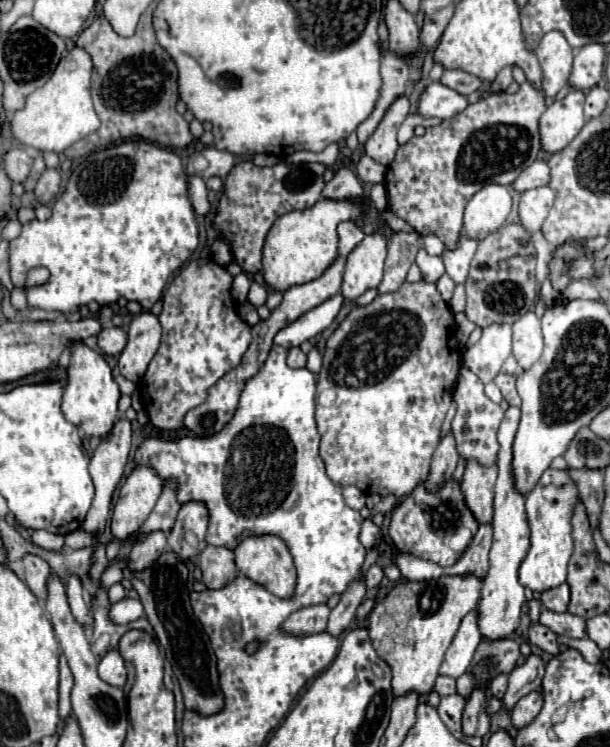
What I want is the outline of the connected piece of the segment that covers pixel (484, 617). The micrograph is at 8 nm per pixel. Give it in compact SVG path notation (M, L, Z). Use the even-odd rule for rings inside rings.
M508 407L506 415L502 419L502 425L498 429L498 441L500 441L500 453L498 453L498 481L496 481L496 497L494 497L494 541L490 547L490 571L484 579L482 587L482 599L478 603L478 627L480 633L488 639L502 639L516 631L520 621L520 607L526 603L524 587L518 583L518 567L528 553L530 547L530 531L528 531L528 519L524 509L524 495L516 493L512 487L512 445L520 422L520 409Z

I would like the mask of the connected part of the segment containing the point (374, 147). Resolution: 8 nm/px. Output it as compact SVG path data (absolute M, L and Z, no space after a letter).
M400 97L392 103L388 113L380 121L380 125L376 127L374 135L366 141L366 145L364 145L366 155L370 155L374 161L378 161L382 165L392 163L396 149L400 147L396 141L396 131L398 131L400 123L406 119L408 109L410 109L410 103L406 97Z

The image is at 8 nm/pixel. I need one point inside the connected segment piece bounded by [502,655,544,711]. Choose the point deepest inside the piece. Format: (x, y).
(527, 678)

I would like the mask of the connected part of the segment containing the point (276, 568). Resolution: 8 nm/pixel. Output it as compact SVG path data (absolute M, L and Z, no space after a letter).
M260 535L260 537L246 537L236 549L234 549L234 563L238 573L246 575L254 583L266 587L270 593L288 599L294 593L296 587L296 567L292 561L292 555L284 541L274 535Z

